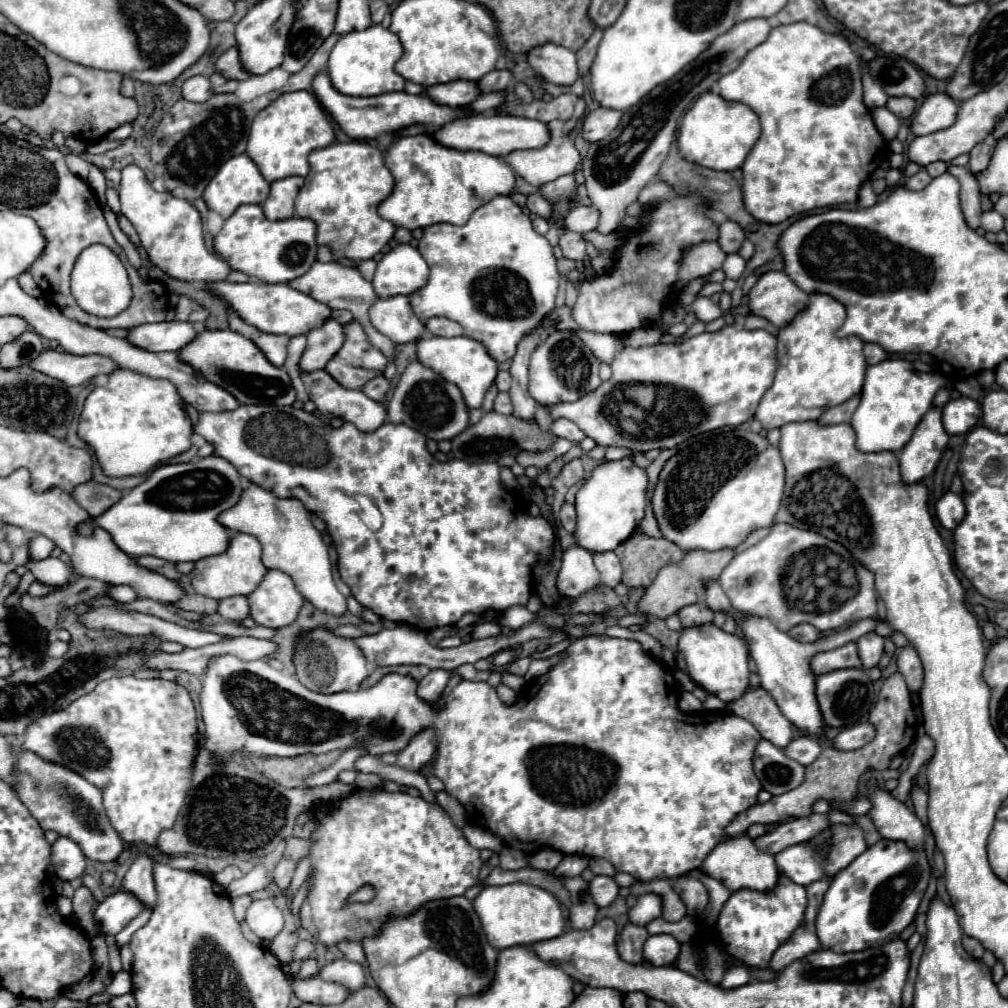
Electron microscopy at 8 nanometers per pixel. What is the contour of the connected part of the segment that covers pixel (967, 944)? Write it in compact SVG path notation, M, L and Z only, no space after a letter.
M963 937L963 949L965 949L973 959L981 959L983 953L985 953L985 949L981 947L981 943L975 941L975 939L971 939L971 937Z

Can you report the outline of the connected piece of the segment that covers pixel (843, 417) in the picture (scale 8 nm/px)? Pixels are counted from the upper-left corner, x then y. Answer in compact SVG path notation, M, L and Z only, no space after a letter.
M855 395L855 397L851 397L849 401L845 401L845 403L841 403L841 405L837 405L837 407L831 407L831 409L827 409L819 419L817 419L817 423L821 423L821 425L835 425L835 423L849 423L851 421L851 415L853 415L853 411L857 409L857 403L859 403L859 395Z

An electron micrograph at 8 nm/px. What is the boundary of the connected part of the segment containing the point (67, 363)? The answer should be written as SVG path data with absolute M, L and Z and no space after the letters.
M43 351L29 363L35 371L41 371L65 385L83 385L97 375L111 375L117 367L113 359L103 355L71 355L59 351Z

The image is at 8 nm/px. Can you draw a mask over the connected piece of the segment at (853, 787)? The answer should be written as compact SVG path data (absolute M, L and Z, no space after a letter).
M893 673L883 681L883 687L879 691L877 703L869 713L869 723L877 727L877 735L871 743L857 751L837 751L833 747L825 747L821 755L805 767L805 783L797 787L797 791L787 791L785 795L771 797L769 803L755 803L747 811L739 813L729 827L725 829L725 837L741 835L747 831L753 823L781 823L793 817L807 817L811 813L811 805L817 799L827 801L853 801L857 799L857 781L859 777L869 769L887 769L891 759L905 753L905 749L913 743L917 733L917 719L911 705L911 693L905 685L905 679L899 673Z

